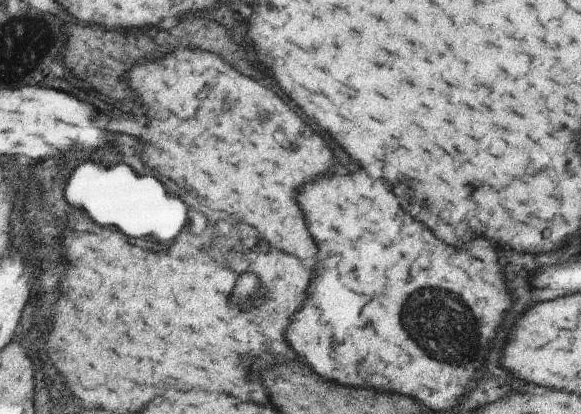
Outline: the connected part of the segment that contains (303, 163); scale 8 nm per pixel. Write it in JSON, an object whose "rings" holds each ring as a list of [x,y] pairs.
{"rings":[[[181,46],[173,52],[175,56],[167,56],[167,60],[159,60],[159,64],[137,64],[135,72],[131,72],[131,80],[135,80],[135,88],[143,92],[147,108],[151,108],[151,112],[159,112],[159,120],[151,116],[145,128],[147,134],[139,138],[143,142],[143,162],[163,176],[175,180],[181,188],[197,192],[199,202],[211,210],[221,210],[243,218],[247,224],[255,226],[273,247],[277,246],[297,258],[315,258],[317,244],[307,228],[301,208],[297,206],[295,188],[331,170],[335,156],[327,140],[277,92],[237,72],[221,56],[189,46]]]}

